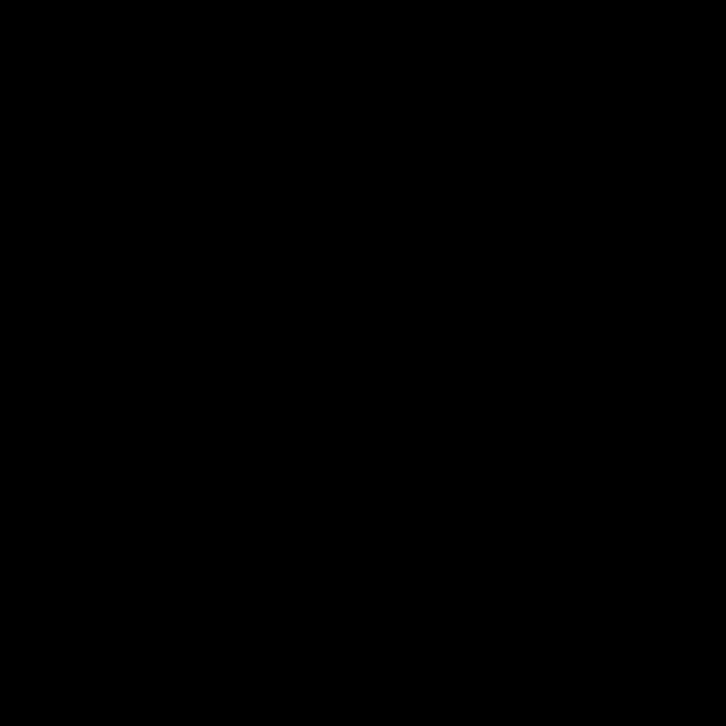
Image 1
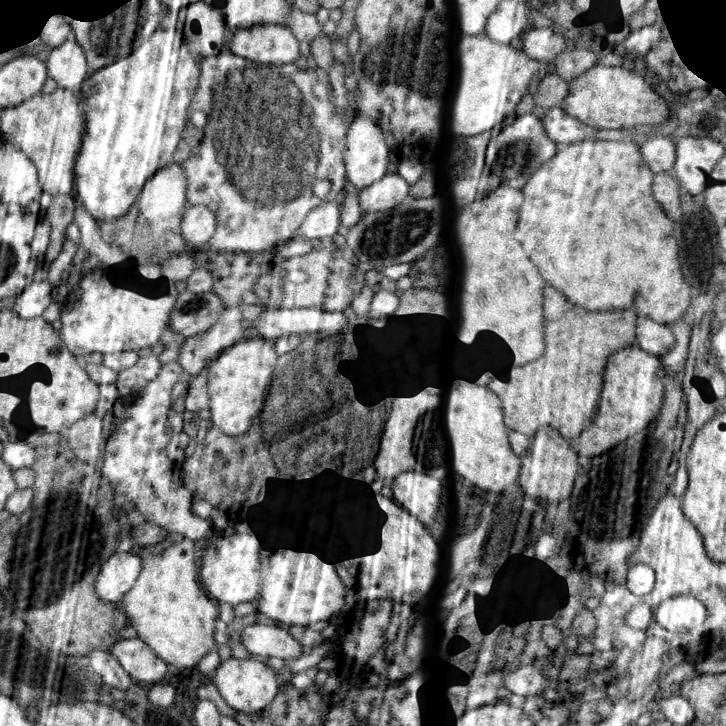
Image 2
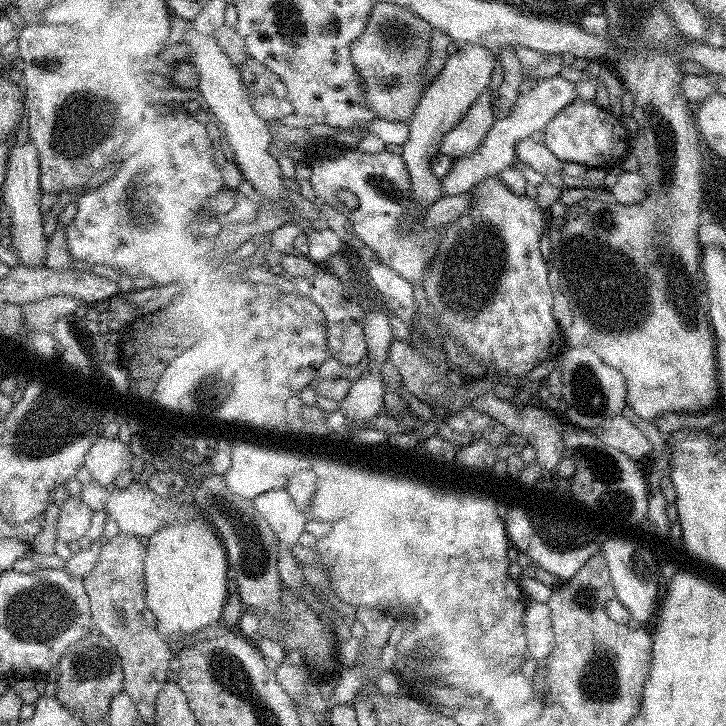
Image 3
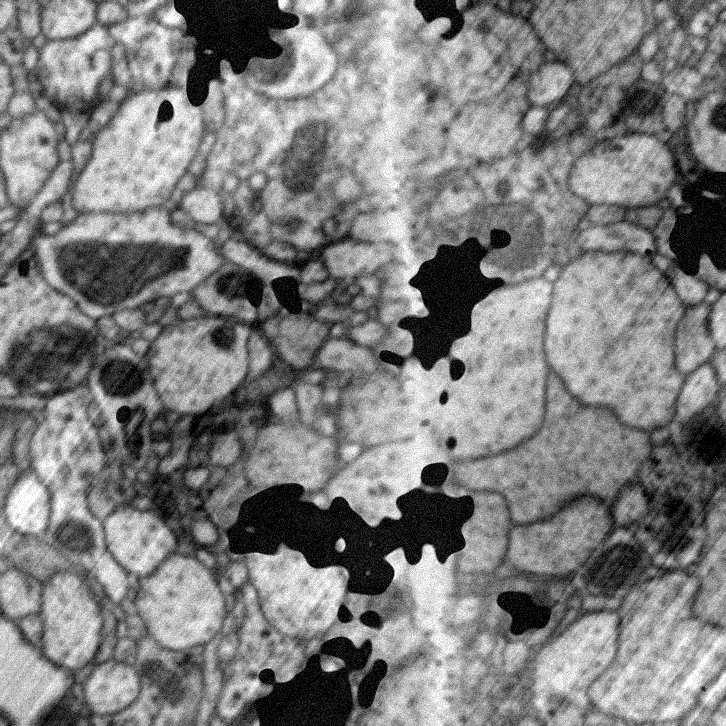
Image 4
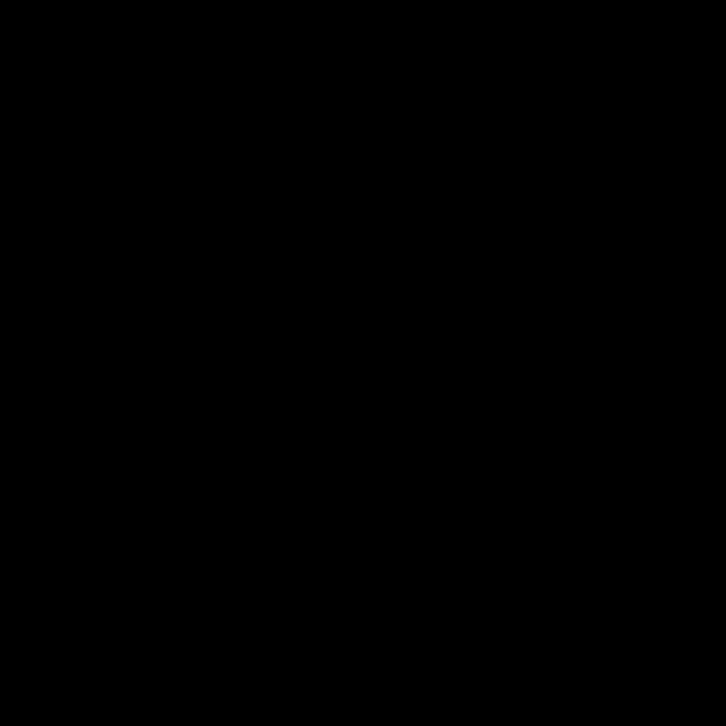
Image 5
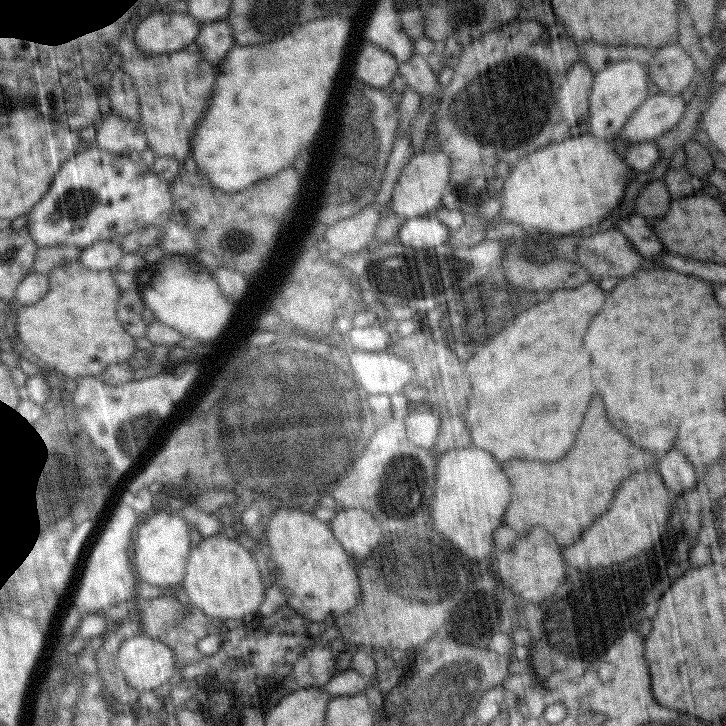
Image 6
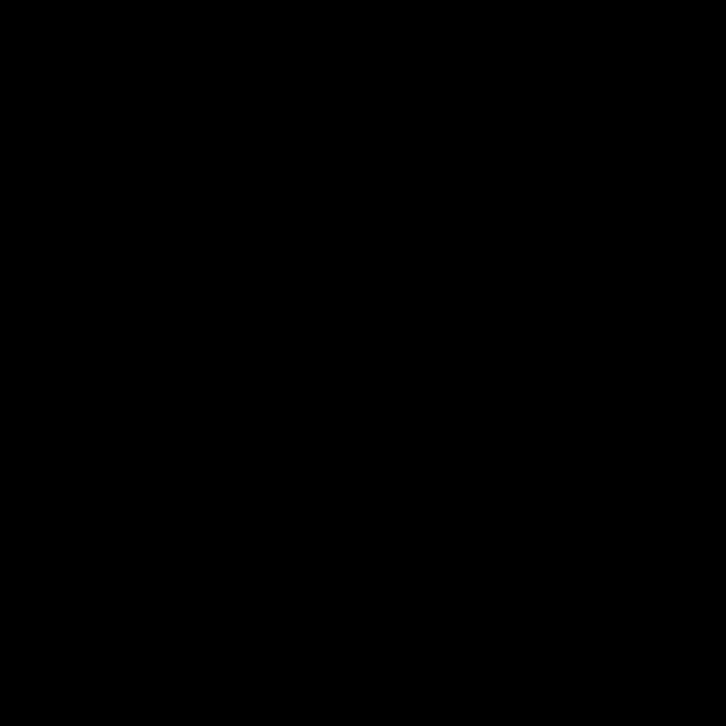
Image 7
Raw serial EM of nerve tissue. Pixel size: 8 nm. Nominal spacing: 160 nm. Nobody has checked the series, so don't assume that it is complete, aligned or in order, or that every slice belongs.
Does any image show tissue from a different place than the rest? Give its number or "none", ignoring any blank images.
3

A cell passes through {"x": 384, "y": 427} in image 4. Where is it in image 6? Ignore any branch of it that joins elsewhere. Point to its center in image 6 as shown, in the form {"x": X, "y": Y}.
{"x": 440, "y": 382}

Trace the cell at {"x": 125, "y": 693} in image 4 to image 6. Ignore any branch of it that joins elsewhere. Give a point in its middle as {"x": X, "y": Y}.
{"x": 145, "y": 662}

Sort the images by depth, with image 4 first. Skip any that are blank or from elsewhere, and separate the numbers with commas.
4, 2, 6

